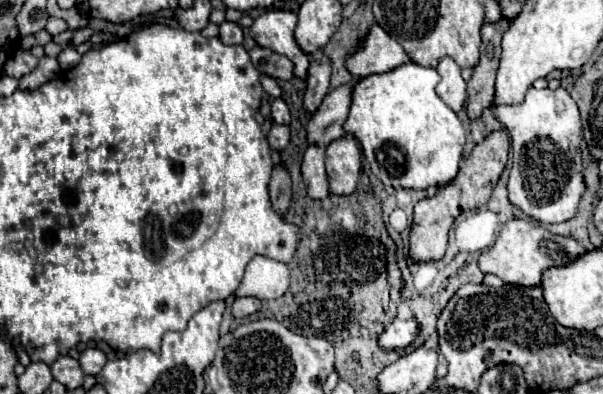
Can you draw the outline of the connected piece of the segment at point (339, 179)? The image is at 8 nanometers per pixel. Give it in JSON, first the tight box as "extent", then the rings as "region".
{"extent":[326,136,362,194],"region":[[[342,136],[326,148],[326,174],[332,194],[352,194],[358,186],[362,154],[352,136]]]}

